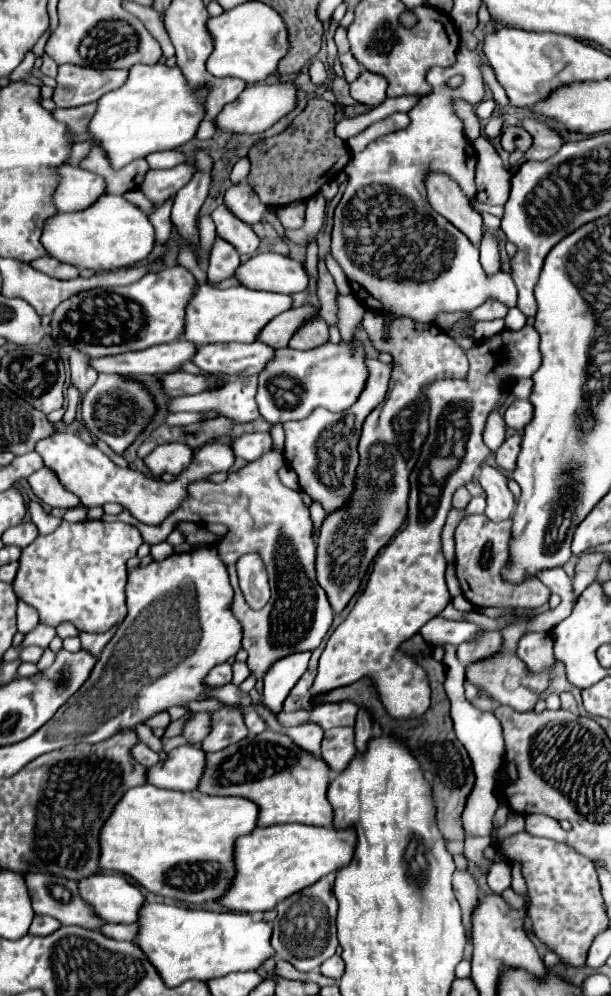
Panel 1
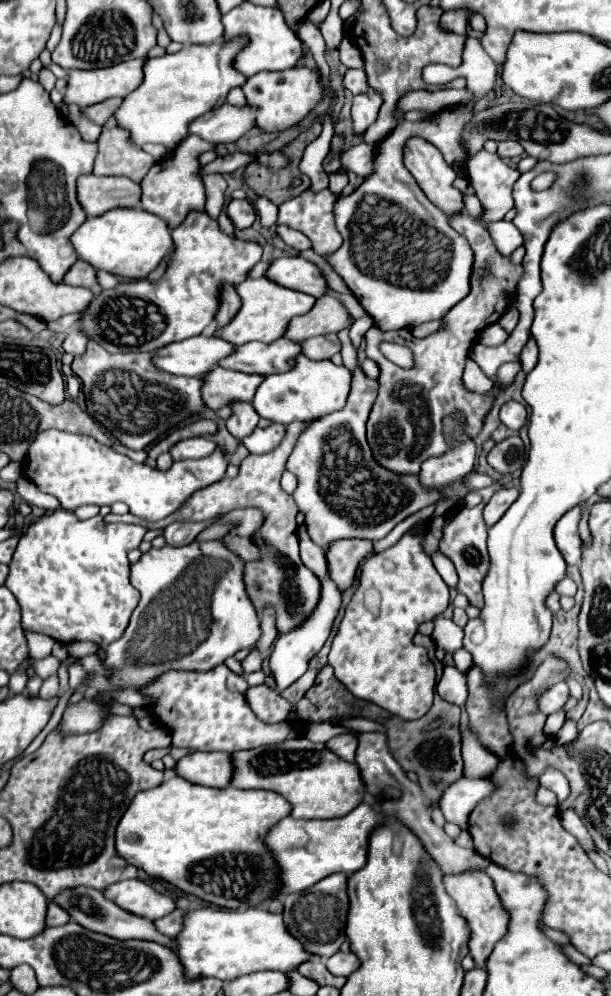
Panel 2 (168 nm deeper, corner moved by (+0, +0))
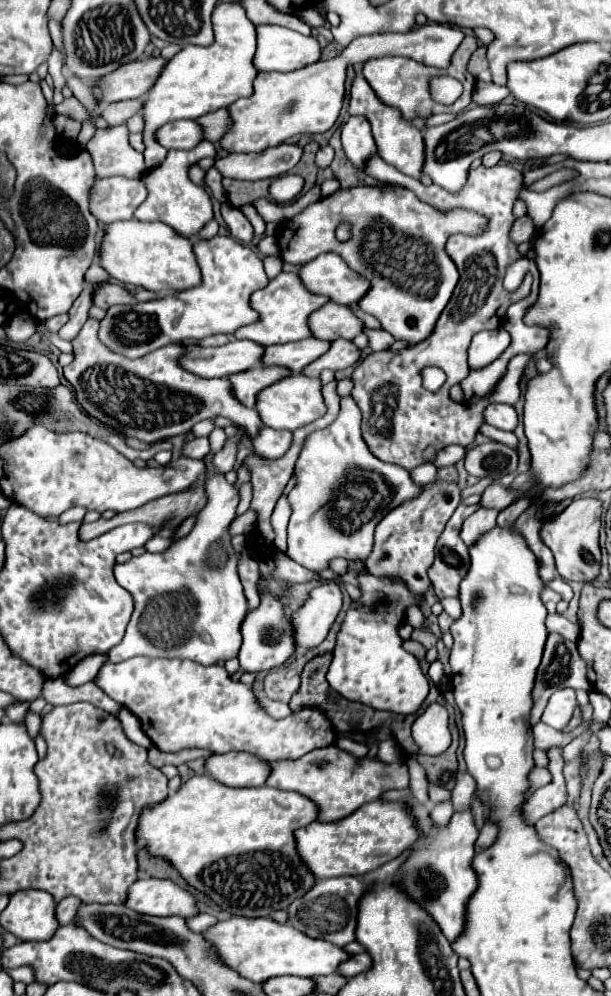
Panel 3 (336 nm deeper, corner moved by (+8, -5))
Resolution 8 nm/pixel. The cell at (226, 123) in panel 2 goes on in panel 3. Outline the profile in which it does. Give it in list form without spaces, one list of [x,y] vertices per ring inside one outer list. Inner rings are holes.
[[[172,121],[156,129],[156,141],[166,149],[192,149],[202,141],[202,129],[194,121]]]

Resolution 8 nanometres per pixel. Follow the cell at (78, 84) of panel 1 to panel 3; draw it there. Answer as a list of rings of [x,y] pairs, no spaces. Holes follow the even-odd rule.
[[[146,57],[134,63],[122,65],[114,73],[100,79],[100,97],[104,103],[140,99],[156,83],[162,67],[166,65],[164,57]]]

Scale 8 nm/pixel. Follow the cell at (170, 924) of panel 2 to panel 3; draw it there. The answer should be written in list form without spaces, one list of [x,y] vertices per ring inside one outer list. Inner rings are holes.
[[[198,915],[198,917],[192,917],[192,919],[186,919],[188,921],[188,925],[190,925],[190,929],[194,929],[194,931],[198,931],[198,933],[202,933],[202,931],[206,931],[206,929],[210,929],[212,925],[216,925],[218,923],[218,919],[216,917],[212,917],[212,915]]]

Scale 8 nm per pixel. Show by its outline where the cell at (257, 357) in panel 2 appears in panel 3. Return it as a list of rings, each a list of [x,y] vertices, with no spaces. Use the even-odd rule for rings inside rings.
[[[316,337],[284,343],[284,345],[272,345],[266,347],[262,365],[286,365],[290,371],[300,373],[306,365],[322,357],[328,349],[330,349],[330,341],[316,339]]]

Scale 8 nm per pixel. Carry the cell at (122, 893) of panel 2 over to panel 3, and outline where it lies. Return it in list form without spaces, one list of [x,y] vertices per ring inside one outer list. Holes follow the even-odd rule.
[[[142,879],[130,887],[126,907],[156,917],[194,917],[198,915],[196,897],[170,879]]]

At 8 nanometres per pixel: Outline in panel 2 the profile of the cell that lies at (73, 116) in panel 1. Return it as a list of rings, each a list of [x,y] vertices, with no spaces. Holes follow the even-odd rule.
[[[108,98],[100,104],[94,104],[94,106],[88,106],[82,110],[82,114],[92,120],[94,124],[104,124],[108,118],[110,118],[110,112],[114,112],[114,108],[118,108],[118,104],[122,102],[122,98]]]

